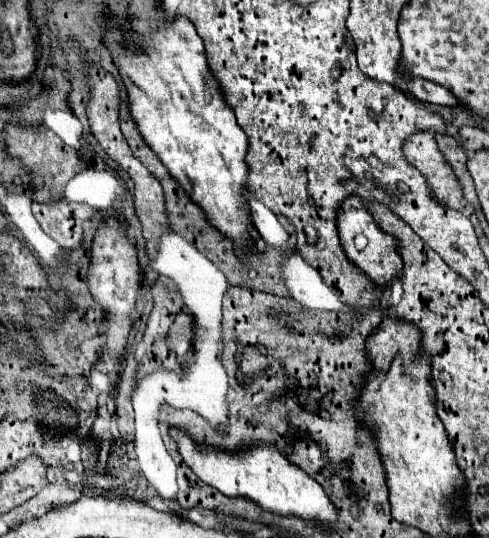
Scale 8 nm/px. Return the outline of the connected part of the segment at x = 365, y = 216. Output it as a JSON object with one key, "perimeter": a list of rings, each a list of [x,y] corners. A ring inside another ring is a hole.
{"perimeter":[[[353,195],[341,205],[337,227],[339,227],[341,245],[343,245],[349,261],[355,263],[359,269],[363,269],[375,281],[377,287],[389,285],[391,279],[399,277],[399,273],[401,273],[401,257],[397,255],[397,239],[389,237],[387,233],[383,233],[379,229],[379,225],[371,217],[371,213],[363,207],[363,201],[359,197]]]}

